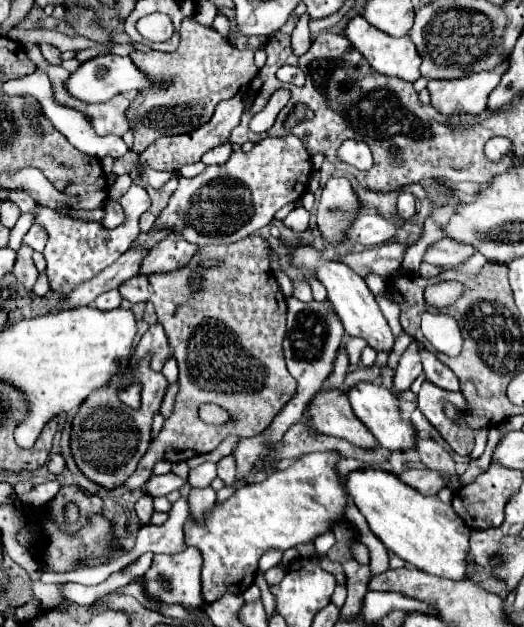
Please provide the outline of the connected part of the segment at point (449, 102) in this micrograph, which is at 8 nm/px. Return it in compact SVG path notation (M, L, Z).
M507 62L497 68L457 80L429 80L427 90L431 104L437 106L445 118L459 114L481 114L487 108L487 96L499 84L501 74L507 70Z

